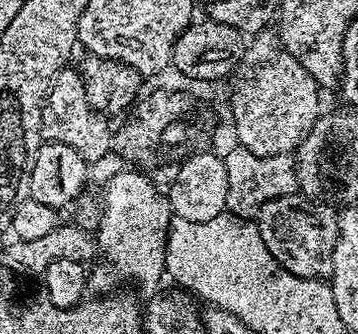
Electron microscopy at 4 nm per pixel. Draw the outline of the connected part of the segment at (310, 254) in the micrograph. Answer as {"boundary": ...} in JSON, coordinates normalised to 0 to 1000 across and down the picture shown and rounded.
{"boundary":[[[810,584],[735,608],[712,659],[723,704],[735,704],[735,728],[746,751],[757,751],[757,763],[768,763],[774,784],[802,811],[813,811],[813,823],[919,835],[930,823],[930,754],[947,692],[944,647],[944,629],[927,611],[869,608],[866,593],[849,584]]]}

